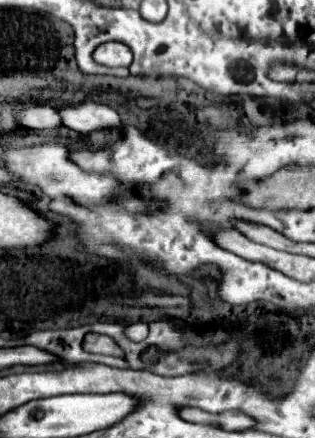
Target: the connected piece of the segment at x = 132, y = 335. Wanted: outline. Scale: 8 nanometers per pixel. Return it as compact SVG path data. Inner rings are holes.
M136 322L136 324L130 324L126 328L126 336L132 340L132 342L140 342L148 336L148 324L146 322Z

